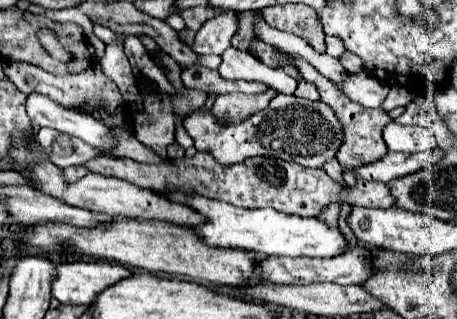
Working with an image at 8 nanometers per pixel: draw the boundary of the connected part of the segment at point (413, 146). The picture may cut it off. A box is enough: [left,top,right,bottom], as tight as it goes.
[384,121,436,153]

